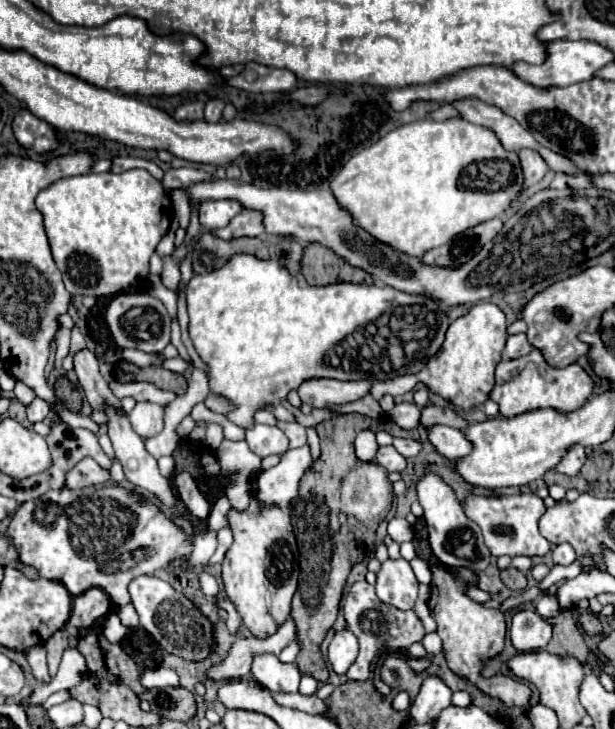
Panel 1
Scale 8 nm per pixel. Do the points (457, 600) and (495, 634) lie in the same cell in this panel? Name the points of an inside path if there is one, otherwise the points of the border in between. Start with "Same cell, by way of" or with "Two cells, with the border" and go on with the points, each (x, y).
Same cell, by way of (475, 617)

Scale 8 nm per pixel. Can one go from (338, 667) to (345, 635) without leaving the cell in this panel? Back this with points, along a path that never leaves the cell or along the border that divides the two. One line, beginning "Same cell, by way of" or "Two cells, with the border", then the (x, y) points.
Same cell, by way of (341, 651)

